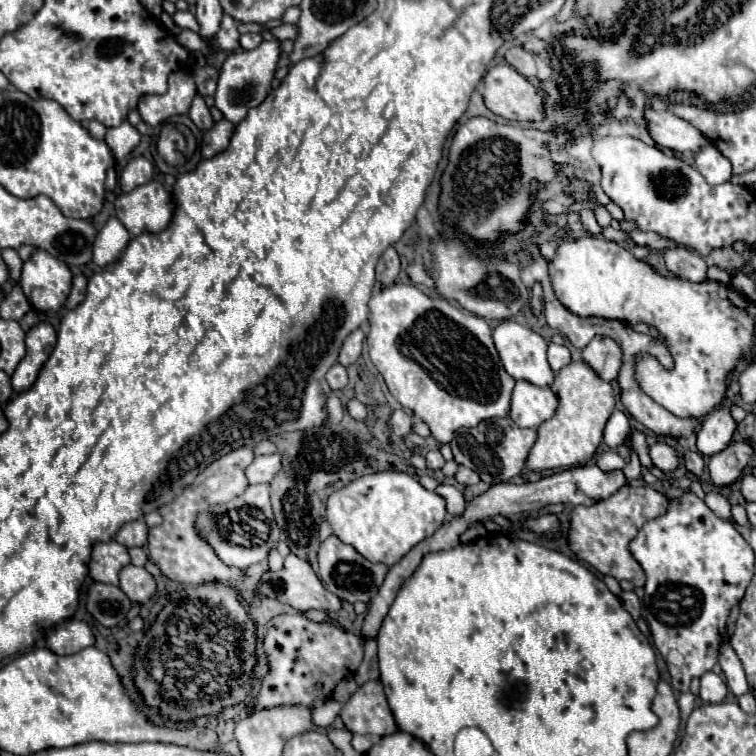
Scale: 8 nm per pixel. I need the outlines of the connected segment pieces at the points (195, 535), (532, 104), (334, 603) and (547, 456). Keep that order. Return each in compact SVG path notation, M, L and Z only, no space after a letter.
M241 447L241 449L235 449L227 455L223 455L221 459L213 461L203 473L199 473L195 483L189 485L179 497L175 497L173 503L163 505L159 509L159 513L163 515L163 523L149 529L149 559L161 569L161 573L165 577L169 577L171 581L181 583L181 585L231 581L231 577L233 577L231 567L227 567L217 557L213 547L199 535L199 531L195 527L195 519L201 511L213 507L213 505L219 505L219 503L227 503L247 489L249 481L245 477L245 469L253 463L253 459L255 459L253 447Z
M495 65L485 75L483 101L505 119L541 121L545 117L545 97L539 95L527 77L509 65Z
M289 553L285 557L283 569L281 571L265 571L257 583L257 589L253 591L253 597L271 597L271 599L279 599L281 603L291 605L297 611L307 611L307 609L321 609L327 613L335 613L337 609L341 609L341 601L337 601L337 597L333 597L333 593L329 593L321 581L317 579L317 575L313 573L311 565L307 561L301 561L297 555Z
M583 359L565 365L555 375L551 389L559 399L559 407L555 415L543 421L537 429L537 441L527 459L527 467L531 471L545 471L545 469L559 469L559 467L569 469L587 463L595 455L603 439L605 423L615 409L611 383L603 381Z

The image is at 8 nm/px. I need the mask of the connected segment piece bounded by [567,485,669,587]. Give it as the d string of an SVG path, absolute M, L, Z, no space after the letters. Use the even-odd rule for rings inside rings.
M623 485L615 495L609 499L603 499L591 507L573 507L571 511L571 527L567 535L569 549L583 561L587 561L591 567L595 567L603 575L611 575L617 581L627 579L635 587L645 585L645 573L637 565L637 561L631 557L627 543L631 537L637 535L641 525L653 517L659 517L665 513L669 499L663 493L657 493L655 489L643 485L643 487L631 487Z

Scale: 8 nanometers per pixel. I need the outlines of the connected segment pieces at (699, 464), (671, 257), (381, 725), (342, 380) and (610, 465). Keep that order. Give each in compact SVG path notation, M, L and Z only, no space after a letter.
M685 451L685 453L683 453L683 461L685 461L687 471L691 471L695 477L699 477L699 475L703 473L705 461L703 461L703 457L701 457L699 453L695 453L695 451Z
M675 247L675 249L665 249L665 265L667 269L685 281L691 283L703 283L707 281L707 263L703 257L697 257L695 253Z
M379 681L361 685L341 711L341 719L351 733L385 737L397 731L389 703Z
M335 363L335 365L329 369L329 373L327 373L327 383L329 383L329 387L331 387L333 391L343 389L343 387L347 385L347 369L345 369L343 365Z
M603 451L601 457L597 457L597 459L599 459L597 463L601 463L601 469L605 469L605 471L623 469L625 467L625 461L615 451Z

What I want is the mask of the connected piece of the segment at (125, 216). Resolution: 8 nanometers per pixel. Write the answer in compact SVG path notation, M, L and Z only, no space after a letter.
M149 181L119 195L115 199L115 213L131 235L161 233L173 219L175 203L163 183Z

